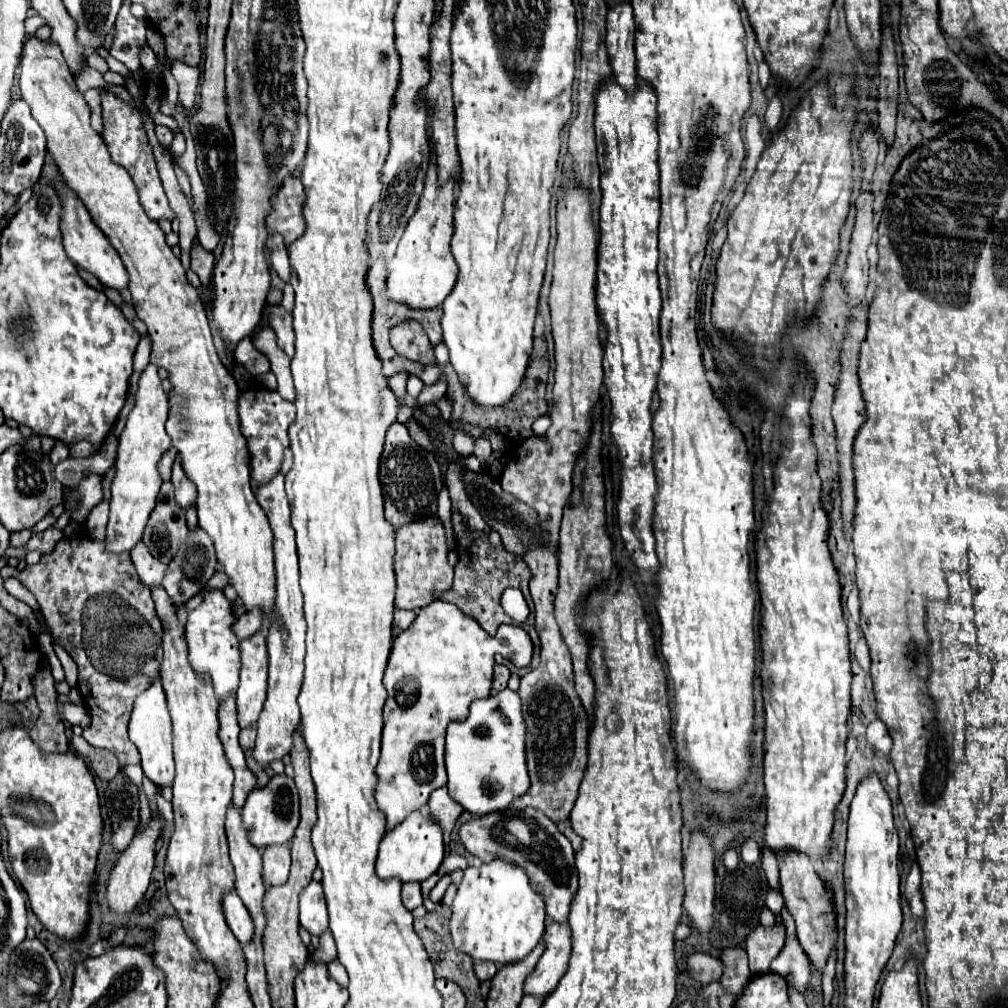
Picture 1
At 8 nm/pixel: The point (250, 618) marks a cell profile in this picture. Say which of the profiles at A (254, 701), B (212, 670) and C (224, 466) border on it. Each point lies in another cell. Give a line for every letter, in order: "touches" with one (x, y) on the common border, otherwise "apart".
A: touches (252, 636)
B: touches (233, 631)
C: touches (259, 610)

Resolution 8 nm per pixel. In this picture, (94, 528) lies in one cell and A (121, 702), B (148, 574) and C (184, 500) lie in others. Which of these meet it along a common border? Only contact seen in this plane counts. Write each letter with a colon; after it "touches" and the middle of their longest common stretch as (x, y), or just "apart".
A: touches (92, 538)
B: apart
C: apart

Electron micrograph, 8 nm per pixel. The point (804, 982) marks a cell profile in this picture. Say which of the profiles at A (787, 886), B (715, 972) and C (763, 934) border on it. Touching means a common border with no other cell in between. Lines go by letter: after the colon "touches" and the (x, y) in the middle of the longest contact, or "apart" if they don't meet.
A: touches (796, 934)
B: apart
C: touches (782, 946)

